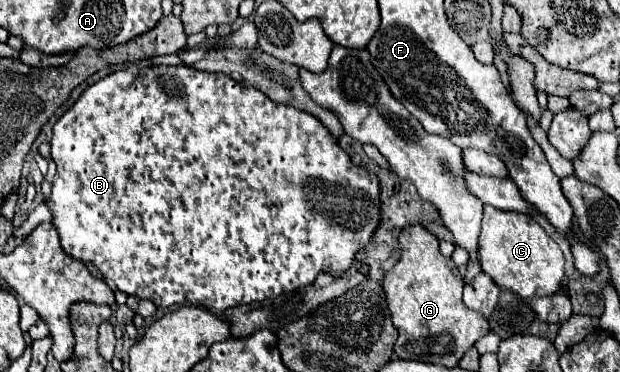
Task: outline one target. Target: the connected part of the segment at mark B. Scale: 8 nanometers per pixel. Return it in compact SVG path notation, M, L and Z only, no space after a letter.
M128 66L98 80L76 100L76 104L58 118L52 136L52 160L56 162L56 176L52 178L52 192L44 204L52 212L52 224L58 230L62 250L84 264L94 264L106 280L112 280L120 292L154 302L160 308L172 304L200 304L216 312L226 308L262 302L270 296L280 296L304 288L316 280L320 272L330 272L342 278L352 266L354 256L364 250L376 232L380 210L380 180L372 170L354 166L350 156L338 146L330 130L312 114L294 106L272 102L256 88L244 88L224 74L208 74L180 66Z

